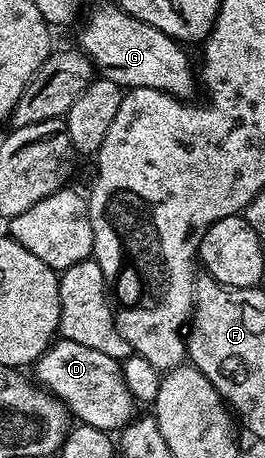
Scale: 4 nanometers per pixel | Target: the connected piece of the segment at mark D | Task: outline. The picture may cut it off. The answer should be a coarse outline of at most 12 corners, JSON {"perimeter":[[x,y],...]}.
{"perimeter":[[58,339],[32,373],[81,424],[136,416],[123,362]]}

